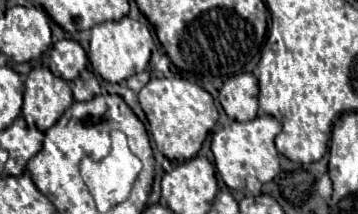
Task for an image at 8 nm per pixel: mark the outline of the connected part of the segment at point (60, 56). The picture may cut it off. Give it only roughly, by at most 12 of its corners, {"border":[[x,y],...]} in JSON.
{"border":[[62,39],[50,49],[49,68],[72,81],[88,57],[78,41]]}

